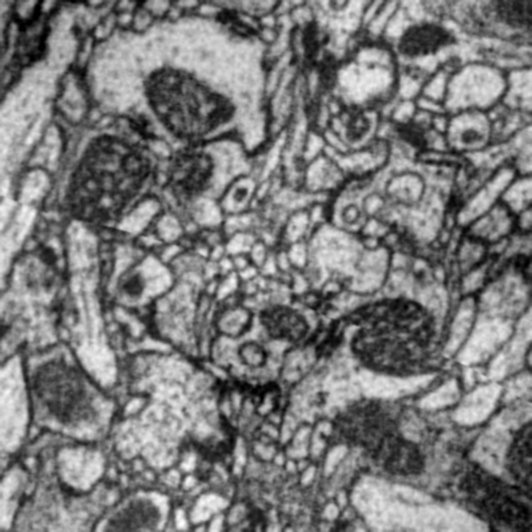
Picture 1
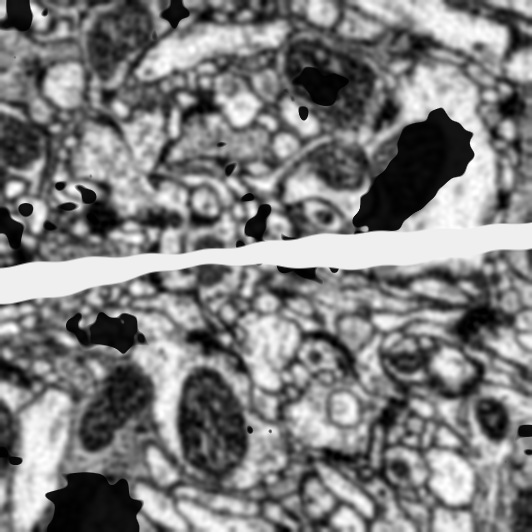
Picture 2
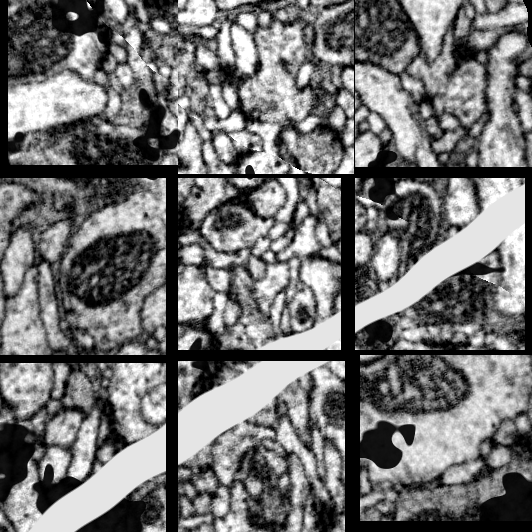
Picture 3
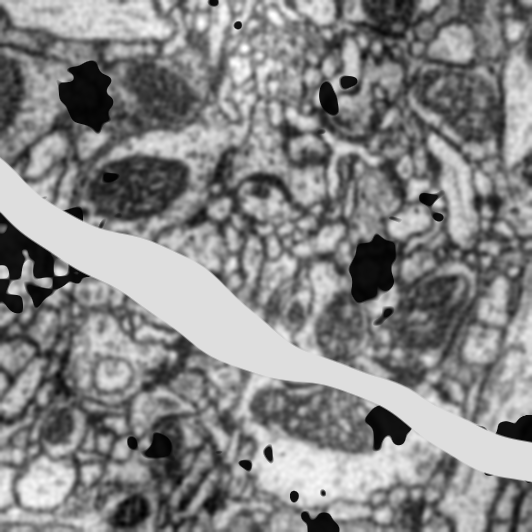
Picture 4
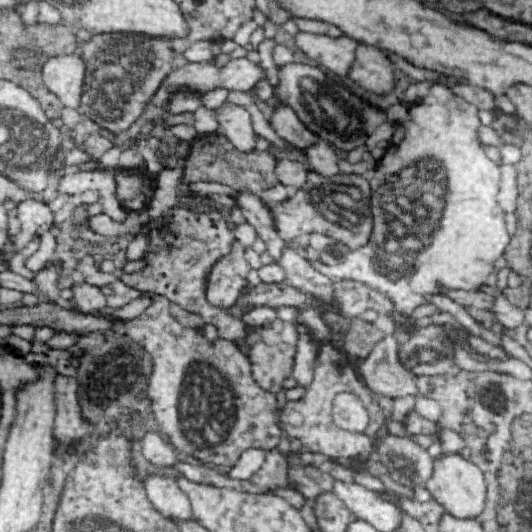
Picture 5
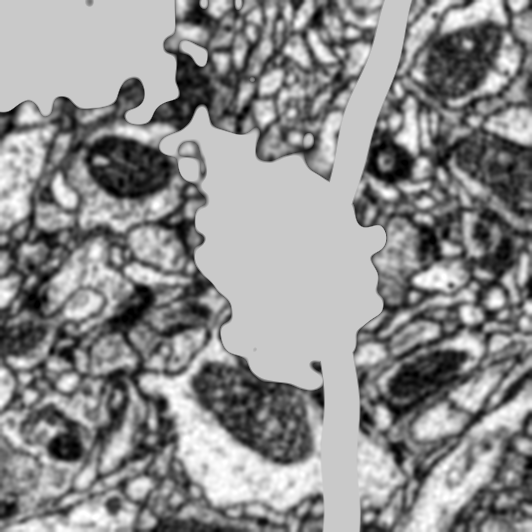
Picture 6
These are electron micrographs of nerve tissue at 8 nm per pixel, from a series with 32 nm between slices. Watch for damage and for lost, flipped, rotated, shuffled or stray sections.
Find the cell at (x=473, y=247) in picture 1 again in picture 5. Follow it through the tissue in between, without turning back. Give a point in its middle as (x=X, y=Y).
(x=312, y=481)

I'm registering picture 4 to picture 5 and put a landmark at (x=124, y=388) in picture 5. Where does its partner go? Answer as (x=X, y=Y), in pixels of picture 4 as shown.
(x=151, y=106)

